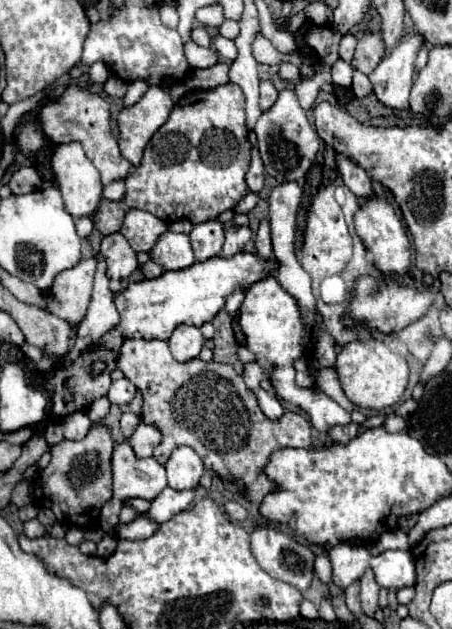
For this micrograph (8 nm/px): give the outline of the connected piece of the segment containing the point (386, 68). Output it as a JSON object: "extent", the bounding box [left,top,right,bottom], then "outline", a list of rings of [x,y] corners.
{"extent":[369,31,425,109],"outline":[[[411,31],[401,37],[397,47],[383,57],[377,69],[369,75],[377,99],[391,109],[407,109],[409,107],[409,91],[413,85],[415,59],[419,49],[425,45],[425,37],[421,33]]]}

